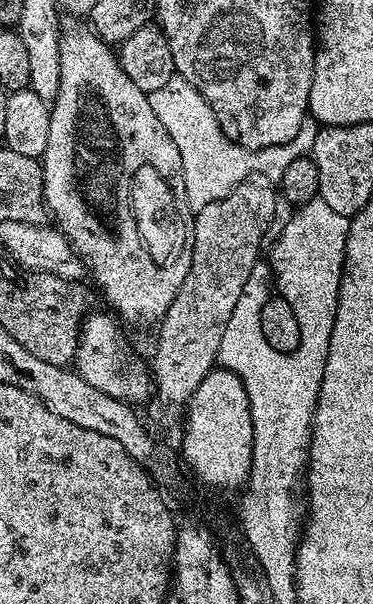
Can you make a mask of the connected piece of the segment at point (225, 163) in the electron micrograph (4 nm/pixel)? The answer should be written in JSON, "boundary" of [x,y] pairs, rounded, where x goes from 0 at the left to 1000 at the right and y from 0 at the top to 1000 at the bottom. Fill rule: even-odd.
{"boundary":[[[475,124],[429,149],[399,152],[397,167],[410,182],[424,182],[421,192],[440,192],[445,202],[499,205],[493,219],[483,222],[504,225],[483,225],[483,232],[466,232],[466,238],[488,257],[501,334],[520,351],[534,349],[542,341],[558,341],[563,334],[590,333],[649,300],[697,293],[716,303],[745,305],[777,270],[791,262],[828,257],[847,233],[845,224],[807,222],[783,228],[775,237],[729,243],[660,245],[627,237],[595,215],[552,162],[542,162],[520,141]]]}

